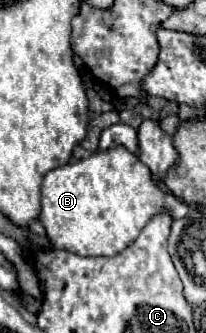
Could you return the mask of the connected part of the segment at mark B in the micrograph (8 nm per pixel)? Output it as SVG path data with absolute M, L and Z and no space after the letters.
M125 146L95 152L85 160L69 162L61 168L47 172L41 186L41 222L47 230L51 244L59 250L69 250L79 256L115 256L135 242L139 232L155 214L171 214L183 218L189 204L181 202L173 194L165 194L151 176L151 170L139 160L137 154L125 150Z

